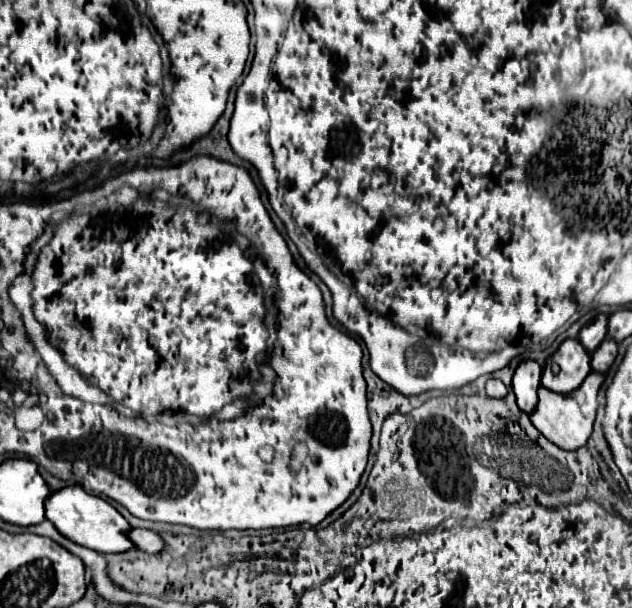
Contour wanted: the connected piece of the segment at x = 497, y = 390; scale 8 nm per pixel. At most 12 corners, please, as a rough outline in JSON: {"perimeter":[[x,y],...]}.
{"perimeter":[[495,378],[487,380],[489,398],[507,396],[505,384]]}

